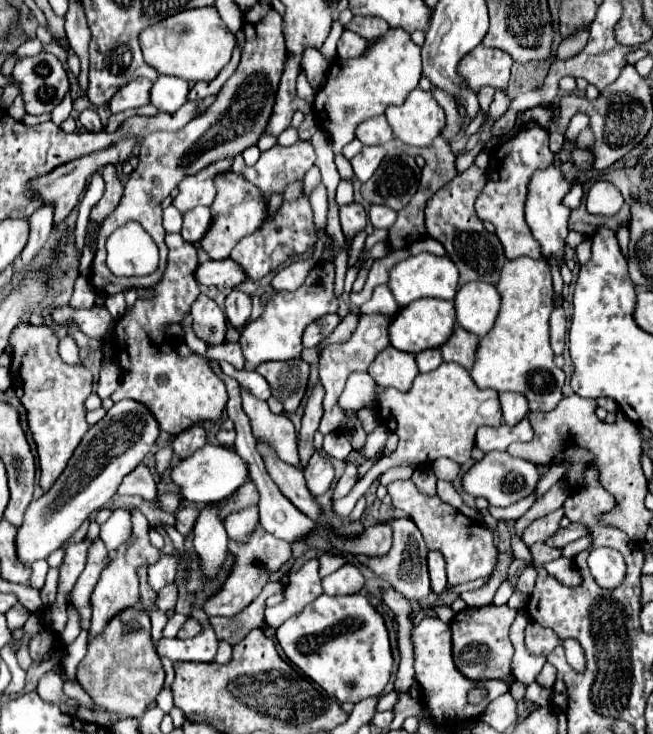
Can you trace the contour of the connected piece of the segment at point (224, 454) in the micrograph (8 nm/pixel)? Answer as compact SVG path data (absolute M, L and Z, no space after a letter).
M205 445L195 451L189 459L179 461L171 473L181 495L193 503L217 503L235 493L249 479L249 465L239 457L237 451L221 445Z

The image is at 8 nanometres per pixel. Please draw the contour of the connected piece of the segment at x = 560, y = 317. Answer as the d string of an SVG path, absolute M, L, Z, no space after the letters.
M557 307L551 313L549 327L551 327L551 333L549 333L551 335L551 349L555 351L555 355L561 355L563 347L565 347L565 333L567 333L567 315L565 315L563 307Z

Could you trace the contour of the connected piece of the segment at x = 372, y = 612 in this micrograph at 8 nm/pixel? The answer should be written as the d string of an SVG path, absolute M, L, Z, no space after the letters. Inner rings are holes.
M361 593L345 597L321 595L299 615L289 617L277 629L275 637L283 653L325 694L341 703L357 703L365 697L379 695L389 683L393 669L389 633L383 615ZM349 683L355 683L355 687L349 687Z

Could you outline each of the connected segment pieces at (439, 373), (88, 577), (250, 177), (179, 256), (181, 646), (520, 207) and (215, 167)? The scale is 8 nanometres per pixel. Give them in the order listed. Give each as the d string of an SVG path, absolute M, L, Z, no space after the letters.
M443 363L441 367L437 367L437 371L419 373L409 393L399 393L387 387L379 387L377 393L381 415L379 419L399 437L399 445L389 457L383 457L366 473L346 497L333 503L334 512L342 517L347 517L352 512L359 498L387 469L399 465L419 467L427 465L427 461L433 463L439 457L449 457L457 463L467 463L471 459L471 449L475 447L475 431L483 425L499 427L503 423L501 411L491 417L483 417L479 413L479 405L487 399L497 399L497 393L493 389L479 389L471 379L469 371L457 363Z
M95 541L89 549L87 555L87 565L83 569L83 573L79 575L73 591L71 591L71 603L79 609L81 613L81 627L87 629L89 627L89 617L91 617L91 609L89 609L89 597L91 591L103 571L103 559L107 557L107 549L103 545L103 541Z
M299 139L299 141L297 141L295 145L291 145L291 147L279 147L279 145L275 145L273 149L261 153L259 161L257 161L253 167L247 167L245 161L243 161L243 157L235 157L235 163L233 163L231 171L237 173L237 175L241 175L245 181L253 183L253 185L261 191L263 201L269 203L271 195L273 195L273 193L281 193L281 195L283 195L283 191L285 191L285 187L287 187L289 183L297 183L297 181L303 183L303 177L305 177L305 173L313 167L313 163L315 163L315 151L313 151L311 143Z
M169 233L165 237L169 247L169 261L161 283L155 287L153 299L137 299L135 307L125 313L125 317L117 323L117 331L123 331L123 341L115 337L115 357L121 365L123 379L111 399L117 403L121 399L133 399L153 413L161 431L169 435L179 435L181 431L197 425L197 423L221 423L223 411L227 407L229 395L225 383L209 369L207 361L199 355L191 355L181 359L171 345L167 345L165 325L179 323L199 295L197 281L193 279L193 271L199 265L197 251L191 243L187 243L181 233Z
M195 611L193 619L197 619L203 625L203 633L193 639L161 639L157 645L157 653L161 657L169 657L171 661L201 661L201 663L213 663L217 655L217 637L207 621L205 611Z
M519 131L509 139L503 139L489 153L489 169L487 169L487 185L475 203L475 211L481 219L491 221L497 229L497 237L503 243L507 259L531 257L543 259L539 243L533 239L531 229L525 221L525 199L527 199L527 183L537 171L537 167L545 167L545 163L553 161L553 153L549 149L547 131Z
M217 161L195 175L187 175L179 184L179 194L173 205L185 214L189 209L198 205L210 207L216 197L215 181L213 177L229 171L229 161Z

